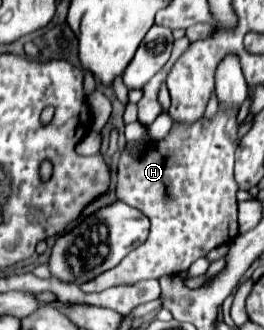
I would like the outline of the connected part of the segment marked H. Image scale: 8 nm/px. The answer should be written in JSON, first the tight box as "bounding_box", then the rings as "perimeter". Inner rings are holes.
{"bounding_box":[81,37,239,293],"perimeter":[[[187,37],[177,39],[171,59],[167,61],[167,65],[143,87],[143,97],[137,103],[139,105],[139,123],[145,127],[145,135],[139,141],[129,141],[125,145],[125,149],[121,151],[119,157],[119,165],[117,165],[117,199],[129,203],[131,207],[137,207],[139,211],[143,211],[149,221],[151,221],[151,229],[149,229],[149,237],[147,241],[137,247],[135,251],[131,251],[117,267],[101,273],[97,279],[91,279],[89,283],[81,285],[83,293],[101,293],[105,289],[111,287],[119,287],[119,285],[135,285],[139,281],[145,279],[153,279],[153,277],[163,277],[163,275],[179,275],[183,271],[189,269],[189,265],[193,261],[197,261],[199,257],[205,257],[211,249],[231,243],[237,233],[237,183],[233,179],[233,157],[235,157],[235,149],[239,145],[239,123],[237,123],[237,113],[239,109],[221,109],[211,117],[201,117],[195,123],[187,125],[181,121],[173,121],[171,131],[167,133],[167,137],[163,139],[153,139],[149,129],[153,125],[153,121],[165,113],[165,109],[159,103],[159,89],[163,85],[163,81],[169,75],[169,69],[175,65],[175,61],[187,51],[187,47],[191,45],[191,41]]]}

